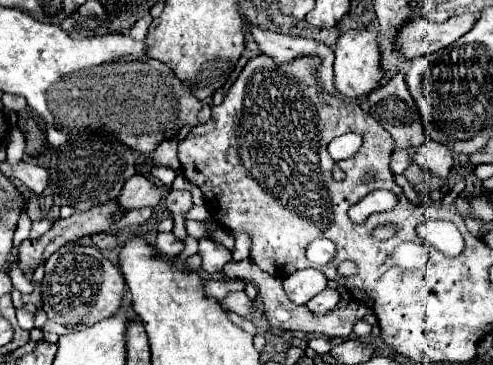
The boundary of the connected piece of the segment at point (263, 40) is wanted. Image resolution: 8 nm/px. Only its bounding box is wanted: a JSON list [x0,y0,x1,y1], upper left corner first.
[248,25,338,95]

